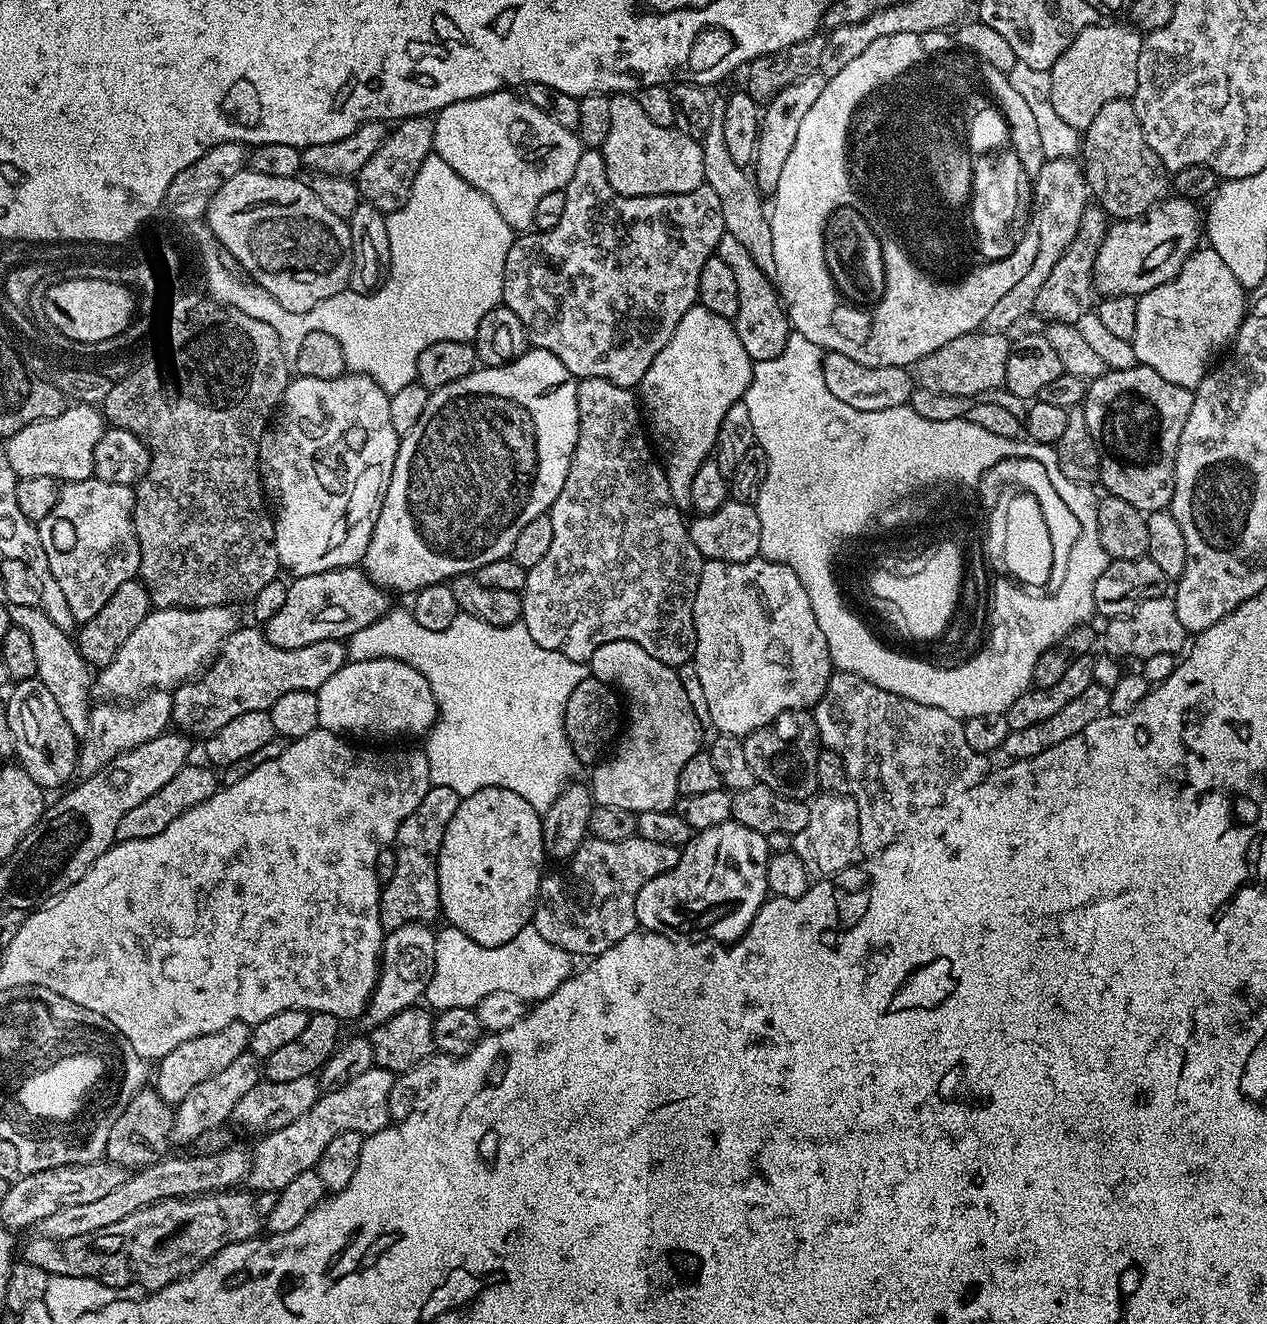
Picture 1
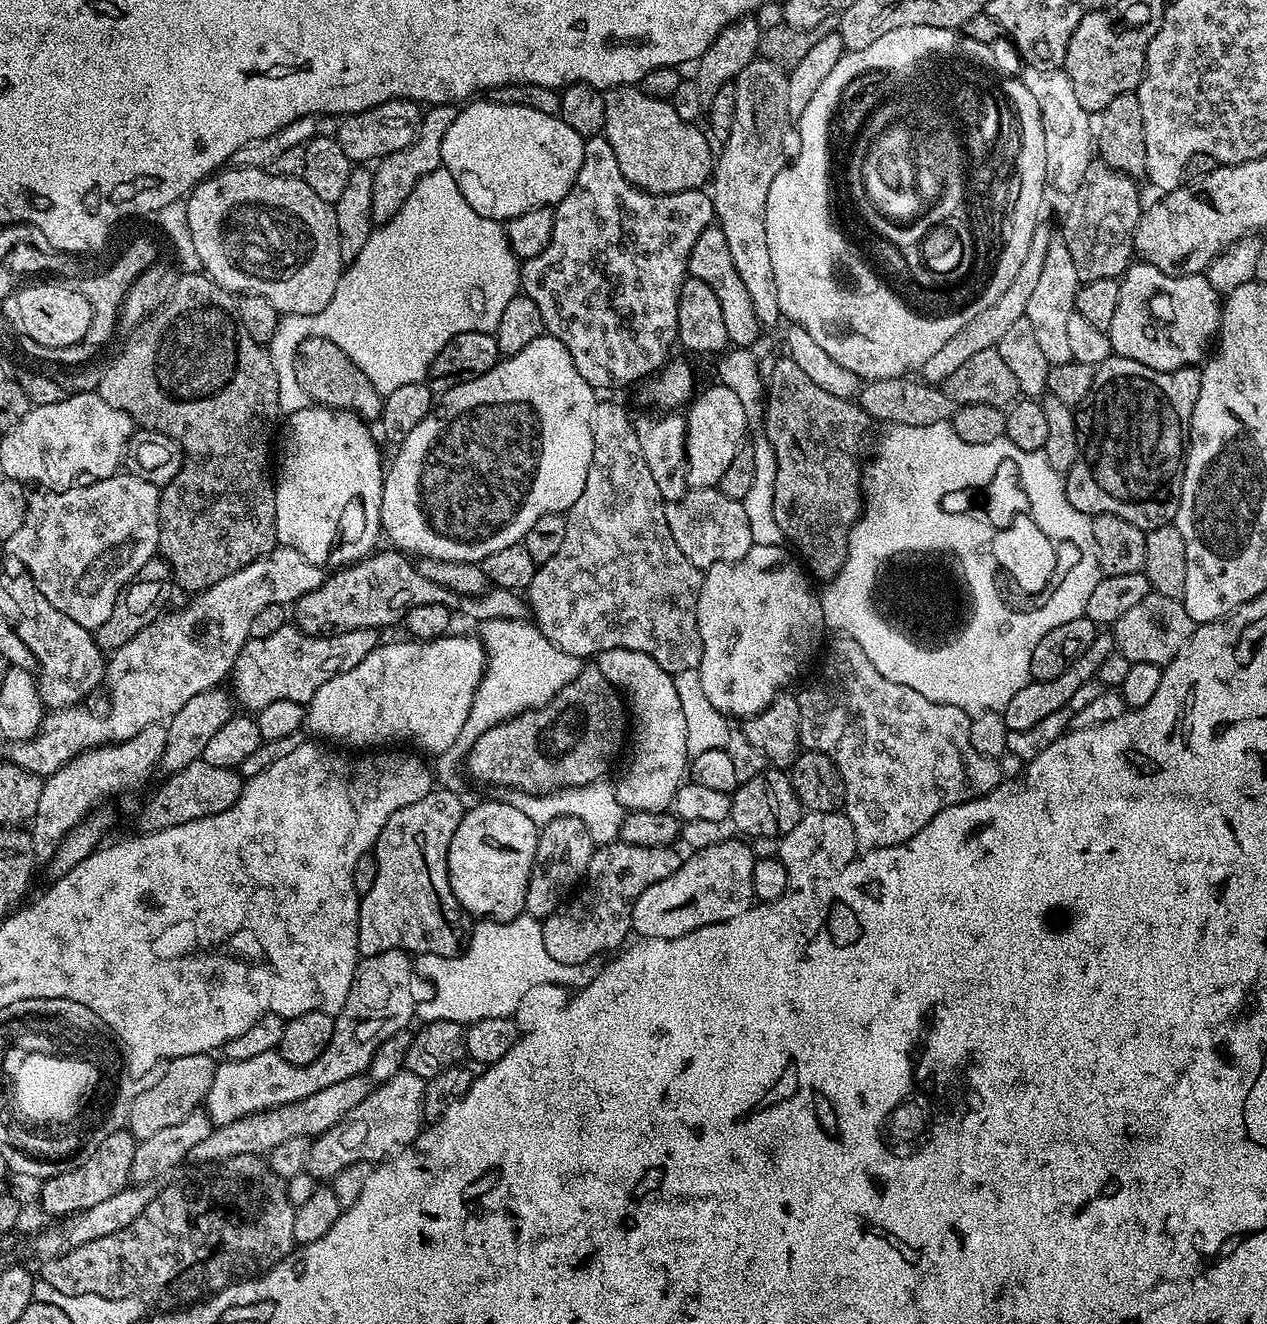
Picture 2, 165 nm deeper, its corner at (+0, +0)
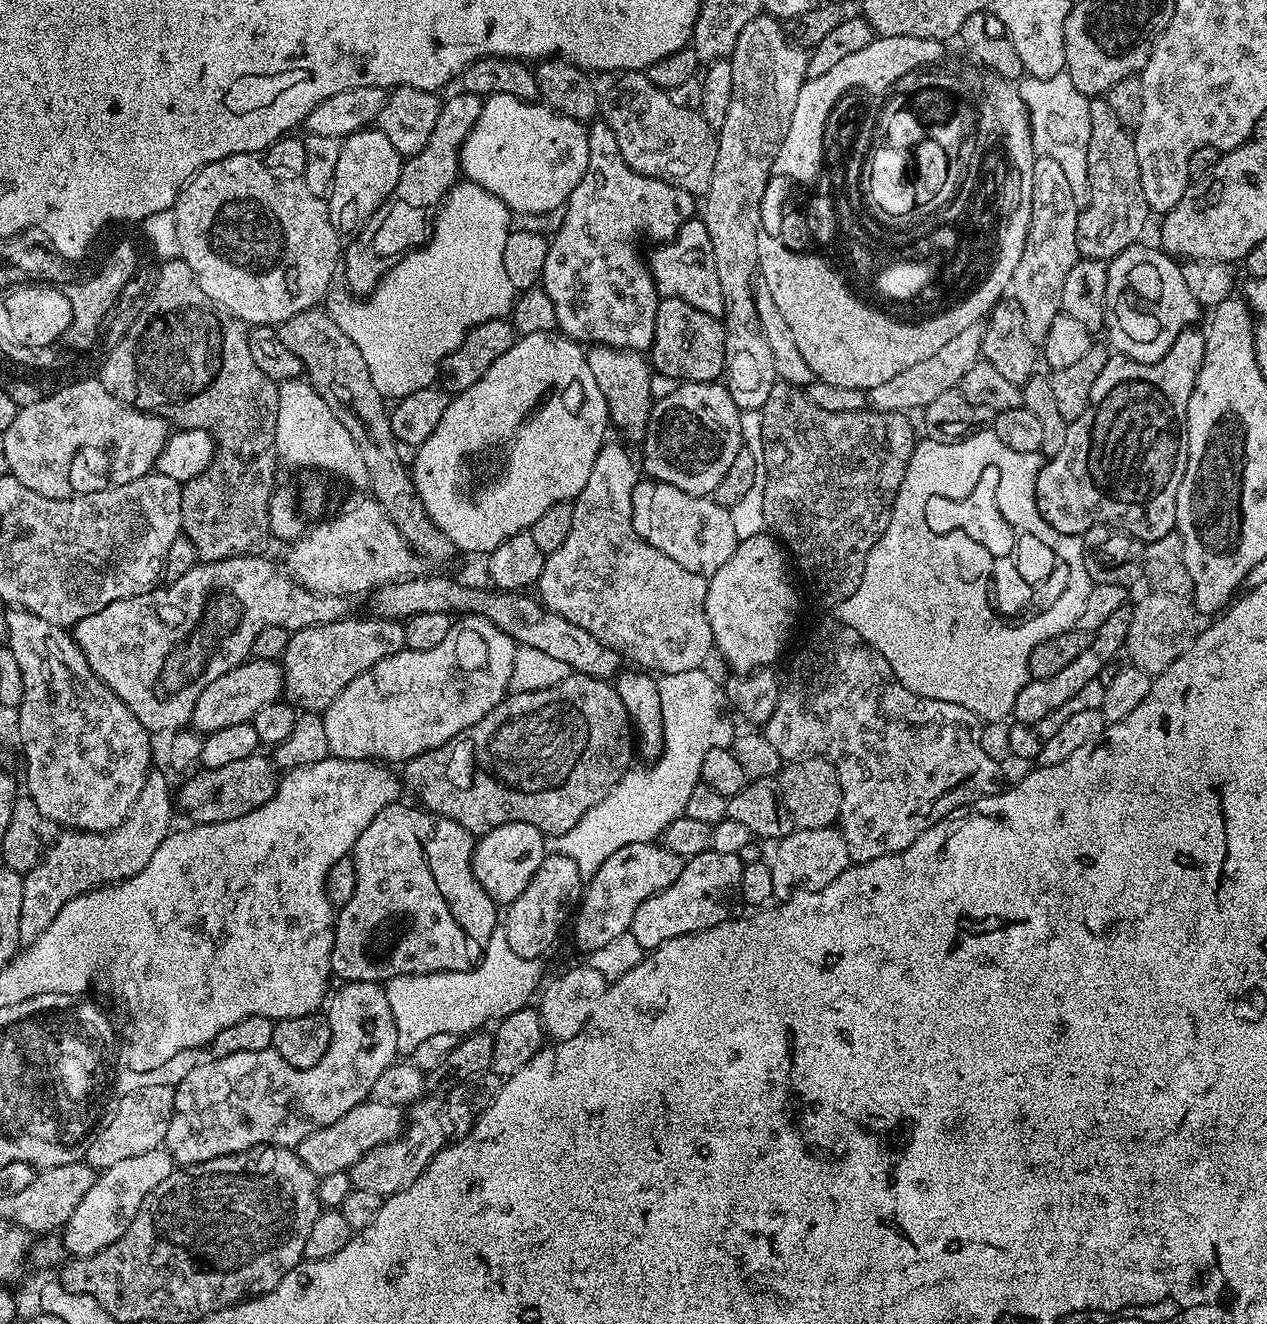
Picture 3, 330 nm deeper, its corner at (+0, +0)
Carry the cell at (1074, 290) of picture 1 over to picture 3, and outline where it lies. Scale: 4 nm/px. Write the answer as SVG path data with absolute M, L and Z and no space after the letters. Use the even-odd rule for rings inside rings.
M1089 99L1090 146L1086 162L1090 174L1090 199L1078 218L1076 245L1086 260L1114 259L1122 250L1137 243L1148 224L1150 209L1142 190L1142 174L1138 170L1138 154L1133 133L1110 110L1107 99Z

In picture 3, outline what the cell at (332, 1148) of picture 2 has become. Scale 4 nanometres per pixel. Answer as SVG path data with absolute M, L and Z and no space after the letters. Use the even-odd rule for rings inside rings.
M436 1094L425 1095L407 1109L406 1131L398 1139L370 1150L348 1169L352 1187L385 1198L410 1187L423 1174L429 1162L446 1147L444 1132L446 1136L446 1113L441 1097Z

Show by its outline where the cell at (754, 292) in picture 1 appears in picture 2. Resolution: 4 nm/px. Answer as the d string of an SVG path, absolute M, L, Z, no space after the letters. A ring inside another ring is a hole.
M713 222L706 230L702 230L698 242L694 242L694 250L690 250L688 259L688 276L698 278L714 290L718 303L722 305L722 318L726 321L726 334L729 341L737 348L751 349L752 343L760 336L762 325L758 314L754 314L754 302L750 302L750 294L742 282L738 270L734 270L734 258L730 258L730 245L726 243L726 234L722 234L719 223Z

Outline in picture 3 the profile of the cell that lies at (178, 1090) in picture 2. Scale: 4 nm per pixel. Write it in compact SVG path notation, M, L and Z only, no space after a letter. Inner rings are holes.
M147 1086L133 1093L123 1094L116 1113L116 1120L94 1138L86 1157L91 1168L103 1170L114 1166L114 1162L123 1162L126 1158L134 1158L134 1154L146 1154L146 1150L161 1147L166 1138L166 1130L170 1126L170 1118L174 1110L176 1089L172 1086Z

